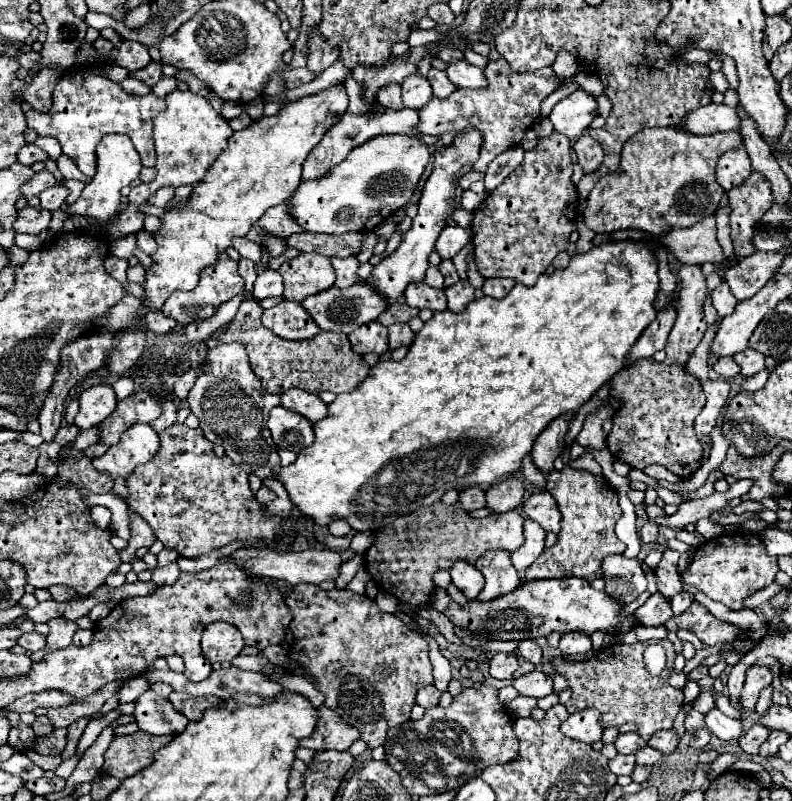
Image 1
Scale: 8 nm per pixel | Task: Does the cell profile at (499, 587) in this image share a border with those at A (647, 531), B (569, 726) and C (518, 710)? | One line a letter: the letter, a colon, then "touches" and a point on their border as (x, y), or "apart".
A: apart
B: apart
C: apart

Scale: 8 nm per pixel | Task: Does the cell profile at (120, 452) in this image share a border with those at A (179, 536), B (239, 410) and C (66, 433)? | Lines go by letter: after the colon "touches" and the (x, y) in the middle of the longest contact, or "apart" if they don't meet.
A: touches (148, 460)
B: apart
C: apart

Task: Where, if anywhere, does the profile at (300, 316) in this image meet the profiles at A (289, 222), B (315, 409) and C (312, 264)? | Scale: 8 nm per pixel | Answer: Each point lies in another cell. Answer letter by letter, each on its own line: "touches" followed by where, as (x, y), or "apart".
A: apart
B: apart
C: touches (291, 300)

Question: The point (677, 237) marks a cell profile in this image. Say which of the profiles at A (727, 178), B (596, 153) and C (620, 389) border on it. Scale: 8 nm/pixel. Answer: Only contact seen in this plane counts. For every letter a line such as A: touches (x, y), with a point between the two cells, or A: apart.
A: apart
B: apart
C: touches (692, 264)

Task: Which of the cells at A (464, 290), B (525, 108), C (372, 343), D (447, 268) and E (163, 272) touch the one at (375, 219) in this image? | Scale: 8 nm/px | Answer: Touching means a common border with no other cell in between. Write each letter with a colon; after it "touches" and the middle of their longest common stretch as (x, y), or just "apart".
A: apart
B: touches (419, 129)
C: apart
D: apart
E: touches (293, 191)

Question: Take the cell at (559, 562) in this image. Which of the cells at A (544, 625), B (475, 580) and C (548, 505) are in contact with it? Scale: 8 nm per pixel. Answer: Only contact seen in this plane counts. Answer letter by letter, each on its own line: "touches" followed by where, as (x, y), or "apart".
A: touches (556, 577)
B: apart
C: touches (558, 508)

